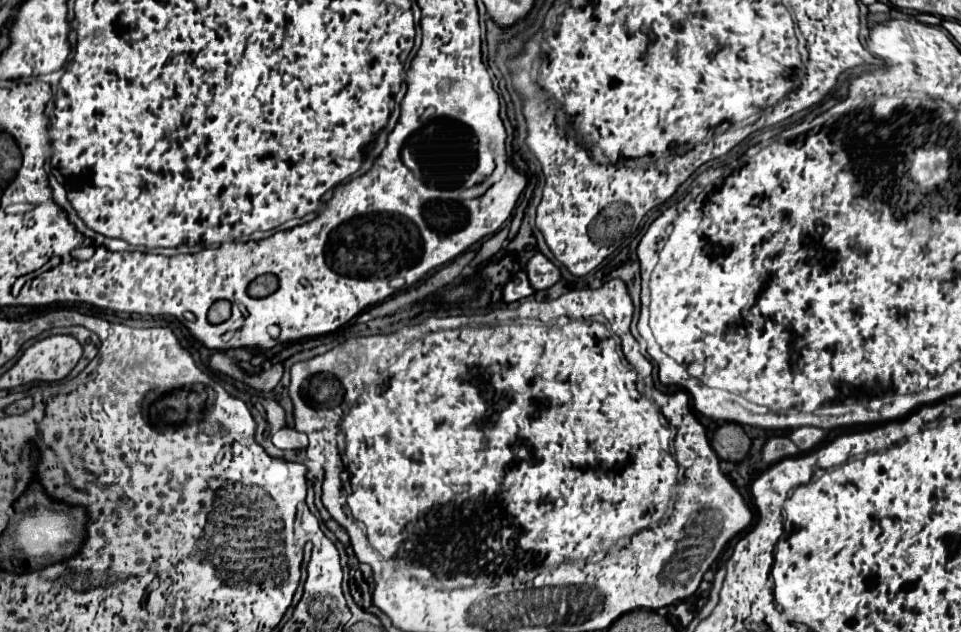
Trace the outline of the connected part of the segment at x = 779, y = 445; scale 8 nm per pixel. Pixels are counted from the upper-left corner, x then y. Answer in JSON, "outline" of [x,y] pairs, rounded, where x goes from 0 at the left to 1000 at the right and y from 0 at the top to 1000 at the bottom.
{"outline":[[[810,688],[797,698],[797,704],[793,707],[793,729],[797,736],[803,736],[807,729],[814,729],[818,723],[826,723],[830,720],[830,707],[826,707],[826,701],[822,698],[822,691],[818,688]]]}

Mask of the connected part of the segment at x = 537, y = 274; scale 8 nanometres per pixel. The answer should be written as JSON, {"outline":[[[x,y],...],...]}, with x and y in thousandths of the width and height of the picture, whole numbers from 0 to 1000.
{"outline":[[[558,400],[552,413],[549,413],[549,441],[552,441],[552,451],[560,460],[568,460],[572,457],[576,448],[581,448],[583,441],[583,426],[572,416],[564,400]]]}

